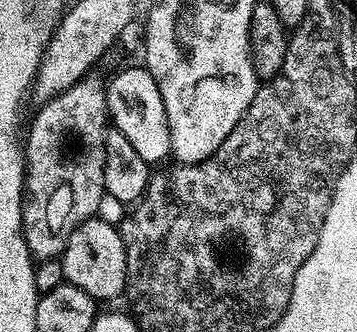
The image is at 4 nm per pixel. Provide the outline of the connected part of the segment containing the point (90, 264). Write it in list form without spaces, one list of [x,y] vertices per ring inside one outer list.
[[[96,217],[77,225],[77,229],[73,229],[73,237],[69,237],[61,262],[64,280],[89,293],[91,299],[115,299],[127,291],[127,250],[114,223],[106,223]]]

